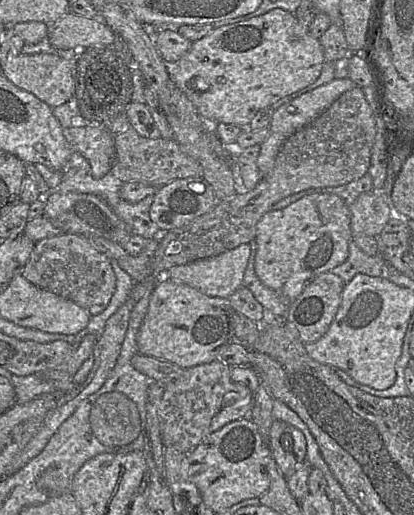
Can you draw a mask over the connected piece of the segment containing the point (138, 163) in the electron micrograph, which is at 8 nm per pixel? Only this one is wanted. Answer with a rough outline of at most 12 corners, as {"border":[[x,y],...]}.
{"border":[[128,126],[110,173],[160,188],[203,176],[176,141]]}

